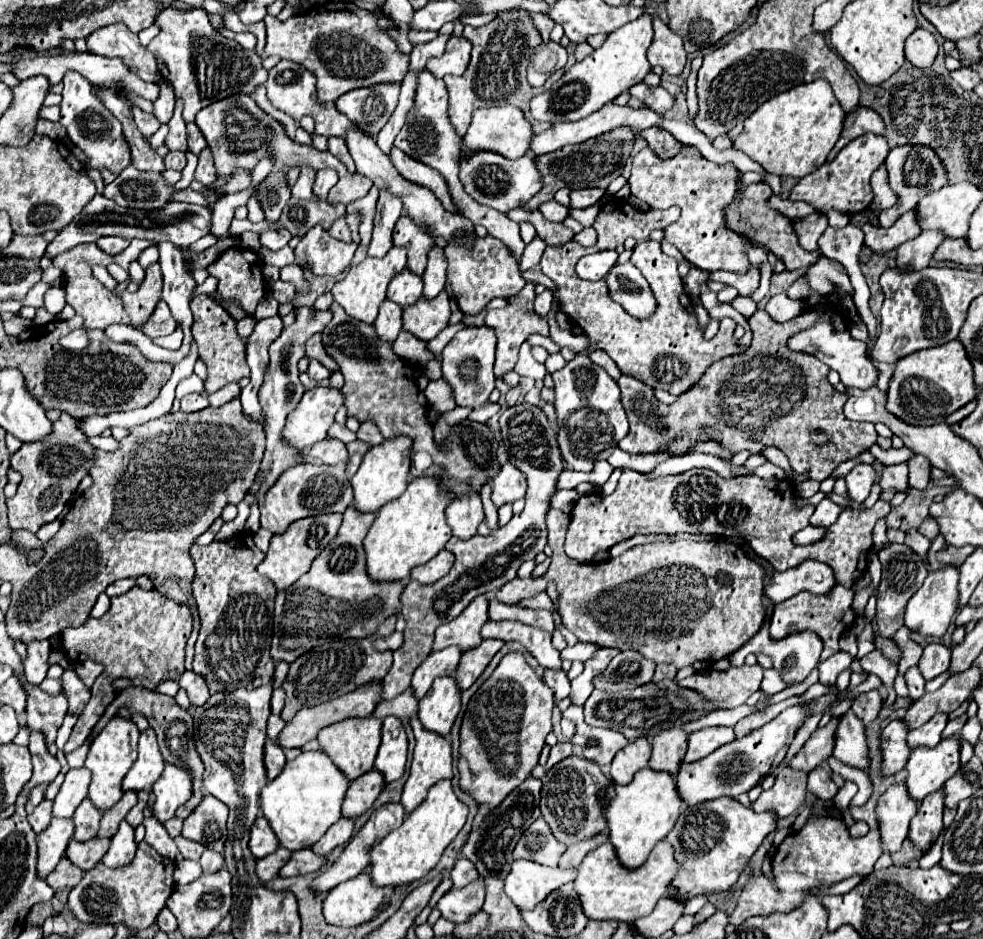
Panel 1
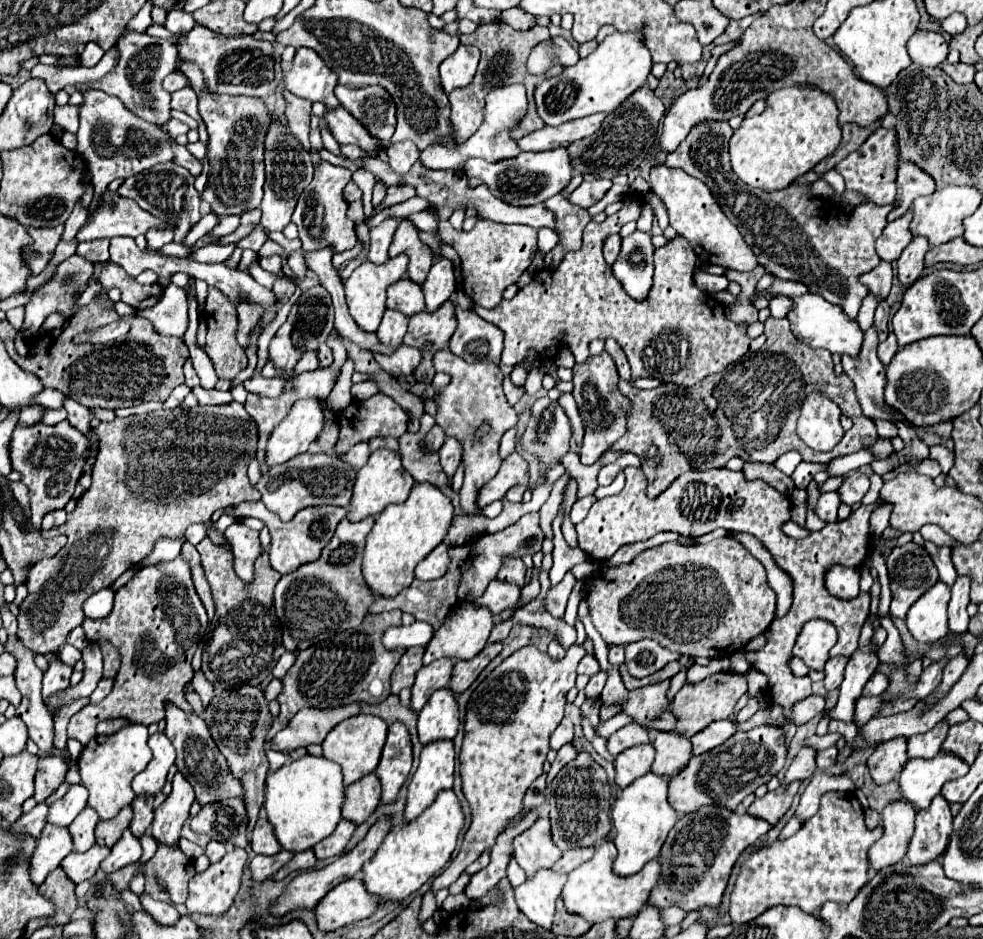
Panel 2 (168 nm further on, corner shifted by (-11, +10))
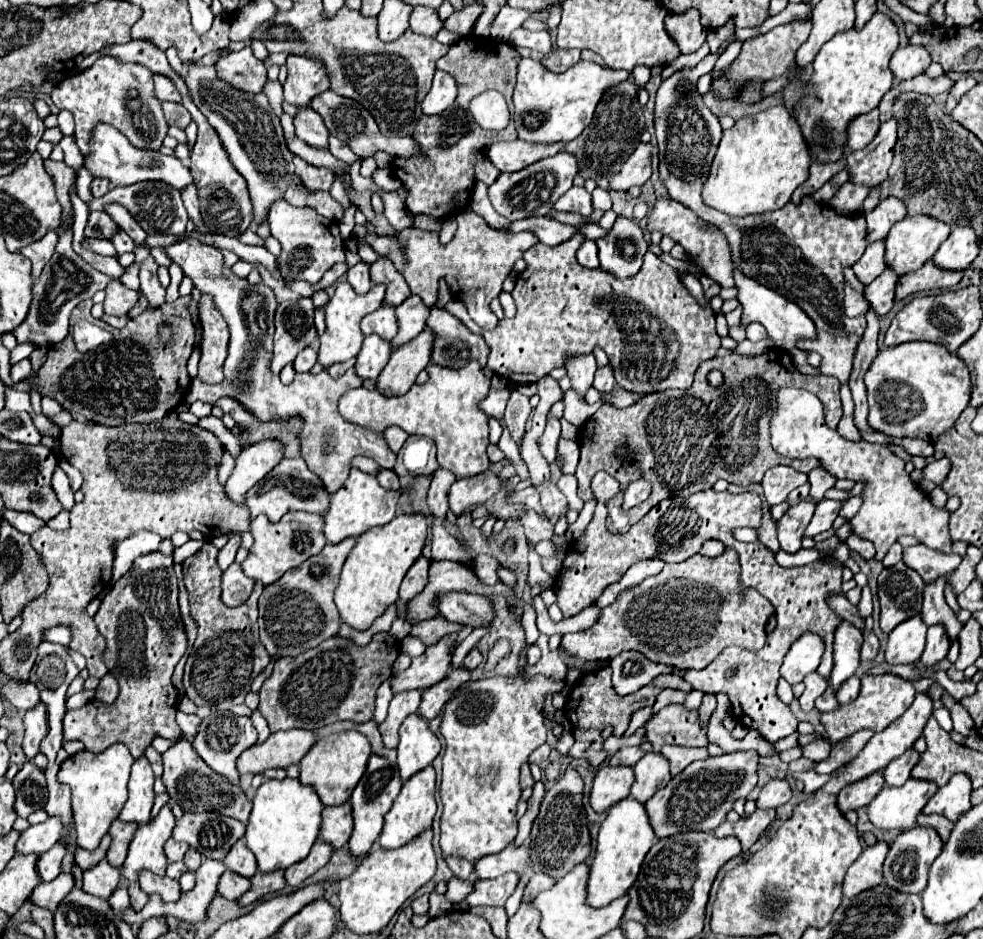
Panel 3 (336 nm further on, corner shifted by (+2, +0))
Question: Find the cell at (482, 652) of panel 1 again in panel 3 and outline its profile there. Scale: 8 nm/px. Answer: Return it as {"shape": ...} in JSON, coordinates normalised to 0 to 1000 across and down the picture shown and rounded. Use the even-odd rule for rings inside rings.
{"shape":[[[469,709],[469,711],[459,714],[447,728],[430,735],[430,745],[428,745],[428,752],[426,752],[426,760],[434,767],[440,767],[451,756],[451,752],[461,741],[461,737],[469,728],[473,728],[477,722],[479,722],[479,716]]]}

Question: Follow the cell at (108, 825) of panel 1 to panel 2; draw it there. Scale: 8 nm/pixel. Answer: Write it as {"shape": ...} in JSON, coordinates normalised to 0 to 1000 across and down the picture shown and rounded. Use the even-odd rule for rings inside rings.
{"shape":[[[128,858],[126,863],[122,863],[122,867],[118,871],[114,871],[110,875],[102,875],[98,880],[98,899],[114,903],[122,895],[124,886],[130,882],[132,873],[134,873],[134,863],[132,863],[132,858]]]}

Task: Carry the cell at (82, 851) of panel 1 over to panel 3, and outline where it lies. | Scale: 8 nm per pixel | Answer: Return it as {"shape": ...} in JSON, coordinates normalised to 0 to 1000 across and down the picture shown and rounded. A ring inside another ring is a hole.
{"shape":[[[62,929],[56,937],[48,939],[48,941],[40,941],[34,952],[30,954],[32,961],[36,961],[38,965],[46,965],[56,969],[60,965],[60,961],[64,958],[64,954],[68,954],[68,950],[72,950],[72,946],[76,944],[76,935],[72,931]]]}

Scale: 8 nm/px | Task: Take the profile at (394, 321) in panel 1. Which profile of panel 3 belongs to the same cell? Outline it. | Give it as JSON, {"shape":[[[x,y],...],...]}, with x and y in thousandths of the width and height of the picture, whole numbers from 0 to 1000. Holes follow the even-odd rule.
{"shape":[[[375,356],[369,364],[367,375],[363,377],[361,394],[369,405],[381,405],[386,396],[392,392],[398,377],[398,362],[390,362],[388,358]]]}

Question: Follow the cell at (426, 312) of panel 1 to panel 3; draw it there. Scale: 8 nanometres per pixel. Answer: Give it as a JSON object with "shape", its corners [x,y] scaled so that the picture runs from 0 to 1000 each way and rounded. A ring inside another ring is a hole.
{"shape":[[[432,349],[422,362],[410,366],[410,371],[402,371],[396,388],[384,403],[384,413],[392,422],[410,422],[422,409],[424,398],[438,383],[438,366],[443,364],[438,349]]]}

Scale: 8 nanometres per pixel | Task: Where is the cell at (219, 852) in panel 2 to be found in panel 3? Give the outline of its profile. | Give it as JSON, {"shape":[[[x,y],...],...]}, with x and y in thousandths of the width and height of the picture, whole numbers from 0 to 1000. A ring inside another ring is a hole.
{"shape":[[[192,903],[190,905],[190,909],[188,909],[188,914],[186,914],[186,918],[188,918],[188,922],[192,924],[192,927],[200,927],[202,922],[204,922],[204,918],[207,918],[207,912],[198,905],[198,903]]]}

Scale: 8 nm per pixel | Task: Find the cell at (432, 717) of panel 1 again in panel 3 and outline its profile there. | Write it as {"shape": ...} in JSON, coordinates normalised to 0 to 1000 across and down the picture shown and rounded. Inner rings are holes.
{"shape":[[[418,760],[406,775],[404,812],[408,831],[414,831],[424,820],[436,816],[449,801],[449,788],[438,780],[436,769],[430,763]]]}

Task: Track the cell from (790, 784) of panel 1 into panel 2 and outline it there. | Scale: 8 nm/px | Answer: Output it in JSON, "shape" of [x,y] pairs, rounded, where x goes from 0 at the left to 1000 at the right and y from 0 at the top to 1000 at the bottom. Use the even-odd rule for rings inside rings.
{"shape":[[[808,833],[806,837],[793,837],[787,843],[781,843],[775,850],[769,850],[767,856],[763,860],[759,860],[759,867],[767,869],[767,871],[775,871],[779,873],[783,880],[787,880],[791,875],[793,869],[800,867],[800,863],[806,856],[808,846],[812,843],[814,833]]]}

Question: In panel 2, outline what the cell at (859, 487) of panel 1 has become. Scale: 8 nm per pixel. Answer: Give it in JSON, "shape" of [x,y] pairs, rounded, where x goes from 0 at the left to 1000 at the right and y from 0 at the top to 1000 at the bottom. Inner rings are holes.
{"shape":[[[869,503],[852,520],[855,535],[857,537],[863,537],[863,539],[869,539],[869,537],[873,537],[879,530],[879,526],[883,524],[883,520],[885,520],[883,507],[881,505],[875,505],[875,503]]]}

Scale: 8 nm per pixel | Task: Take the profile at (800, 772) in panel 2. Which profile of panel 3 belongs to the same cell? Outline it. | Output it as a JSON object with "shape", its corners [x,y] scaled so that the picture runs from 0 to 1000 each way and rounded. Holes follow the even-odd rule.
{"shape":[[[786,829],[776,837],[776,841],[770,850],[770,860],[790,860],[790,858],[799,856],[803,850],[805,850],[803,833],[799,829],[797,831]]]}

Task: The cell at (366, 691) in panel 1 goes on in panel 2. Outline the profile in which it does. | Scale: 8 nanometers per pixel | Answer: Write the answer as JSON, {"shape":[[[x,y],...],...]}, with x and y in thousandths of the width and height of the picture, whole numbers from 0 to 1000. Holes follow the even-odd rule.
{"shape":[[[350,752],[350,754],[338,754],[338,756],[321,756],[321,754],[309,754],[305,760],[301,760],[293,773],[283,780],[275,788],[275,797],[283,801],[297,801],[301,797],[311,797],[315,792],[328,792],[332,782],[346,771],[352,765],[358,765],[366,760],[366,752]]]}

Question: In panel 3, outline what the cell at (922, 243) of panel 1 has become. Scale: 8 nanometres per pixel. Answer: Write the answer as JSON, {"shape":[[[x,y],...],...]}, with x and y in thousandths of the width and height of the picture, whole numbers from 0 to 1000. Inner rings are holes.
{"shape":[[[900,285],[894,296],[890,296],[884,305],[880,305],[880,319],[886,324],[886,328],[892,330],[894,337],[900,337],[908,328],[913,298],[915,294],[910,294],[906,285]]]}

